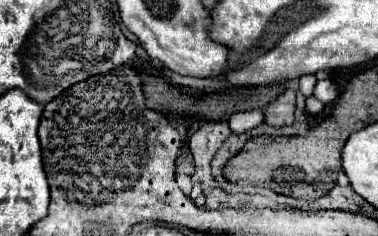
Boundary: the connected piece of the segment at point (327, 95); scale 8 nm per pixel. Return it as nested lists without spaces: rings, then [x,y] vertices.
[[[321,80],[321,82],[317,82],[317,86],[315,86],[315,98],[317,98],[317,100],[329,104],[329,102],[333,102],[337,96],[339,96],[337,86],[335,86],[331,80]]]

